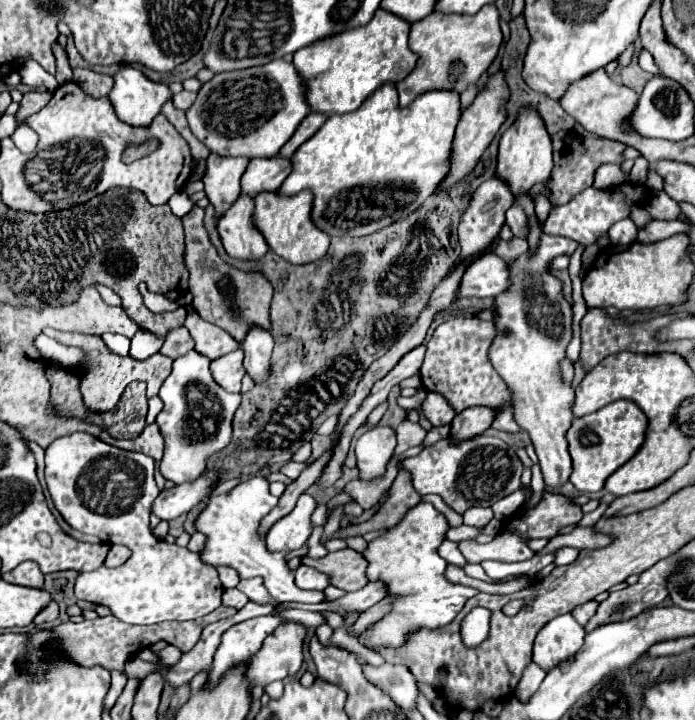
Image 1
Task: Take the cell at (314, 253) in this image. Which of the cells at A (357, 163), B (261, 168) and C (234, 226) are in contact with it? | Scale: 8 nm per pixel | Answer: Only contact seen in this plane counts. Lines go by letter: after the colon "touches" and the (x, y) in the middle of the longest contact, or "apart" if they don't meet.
A: touches (311, 210)
B: touches (265, 191)
C: touches (257, 226)

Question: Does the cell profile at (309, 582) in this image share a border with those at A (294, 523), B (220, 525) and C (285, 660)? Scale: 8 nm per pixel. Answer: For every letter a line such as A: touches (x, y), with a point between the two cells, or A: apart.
A: apart
B: touches (304, 589)
C: apart

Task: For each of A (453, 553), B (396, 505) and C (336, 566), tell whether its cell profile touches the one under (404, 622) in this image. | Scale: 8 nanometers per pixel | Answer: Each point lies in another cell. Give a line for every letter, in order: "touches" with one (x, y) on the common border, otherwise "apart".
A: touches (440, 555)
B: touches (404, 515)
C: touches (366, 562)

